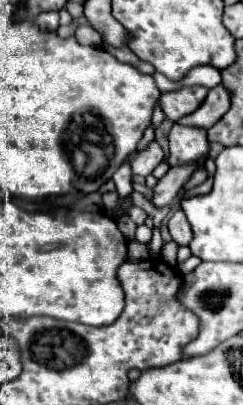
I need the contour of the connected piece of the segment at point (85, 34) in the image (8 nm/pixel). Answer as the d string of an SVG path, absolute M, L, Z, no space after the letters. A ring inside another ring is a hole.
M89 26L79 27L74 36L83 45L100 46L102 44L102 38L99 33Z

